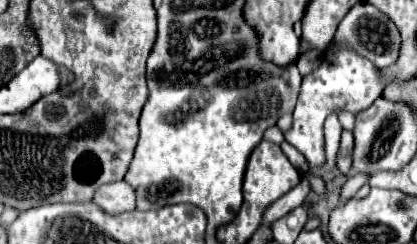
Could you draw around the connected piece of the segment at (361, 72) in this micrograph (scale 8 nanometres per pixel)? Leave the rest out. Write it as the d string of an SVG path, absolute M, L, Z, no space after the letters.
M343 44L339 48L325 50L323 62L311 74L303 76L297 106L293 112L293 126L283 132L285 140L295 146L309 162L311 168L323 164L323 122L329 114L351 112L357 116L365 112L375 98L379 98L385 90L385 82L381 80L381 70L371 64L367 58L357 54L351 46Z

